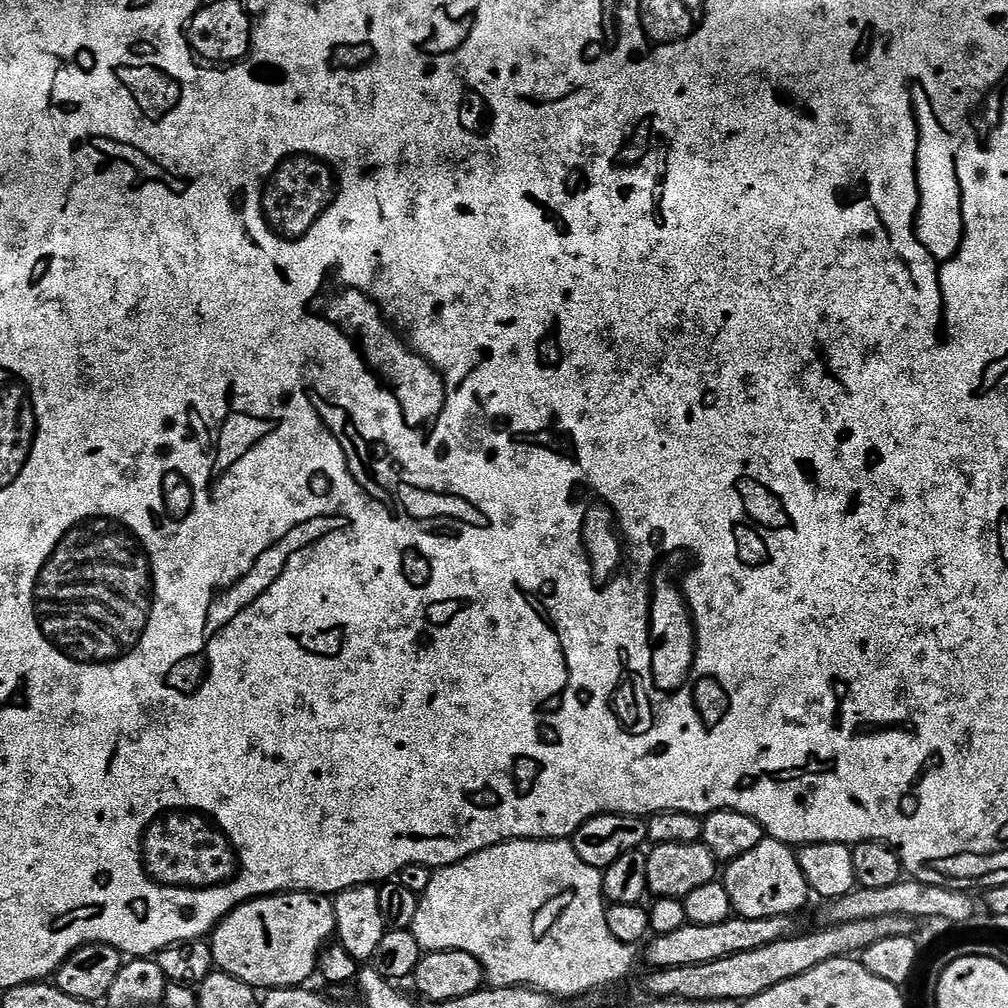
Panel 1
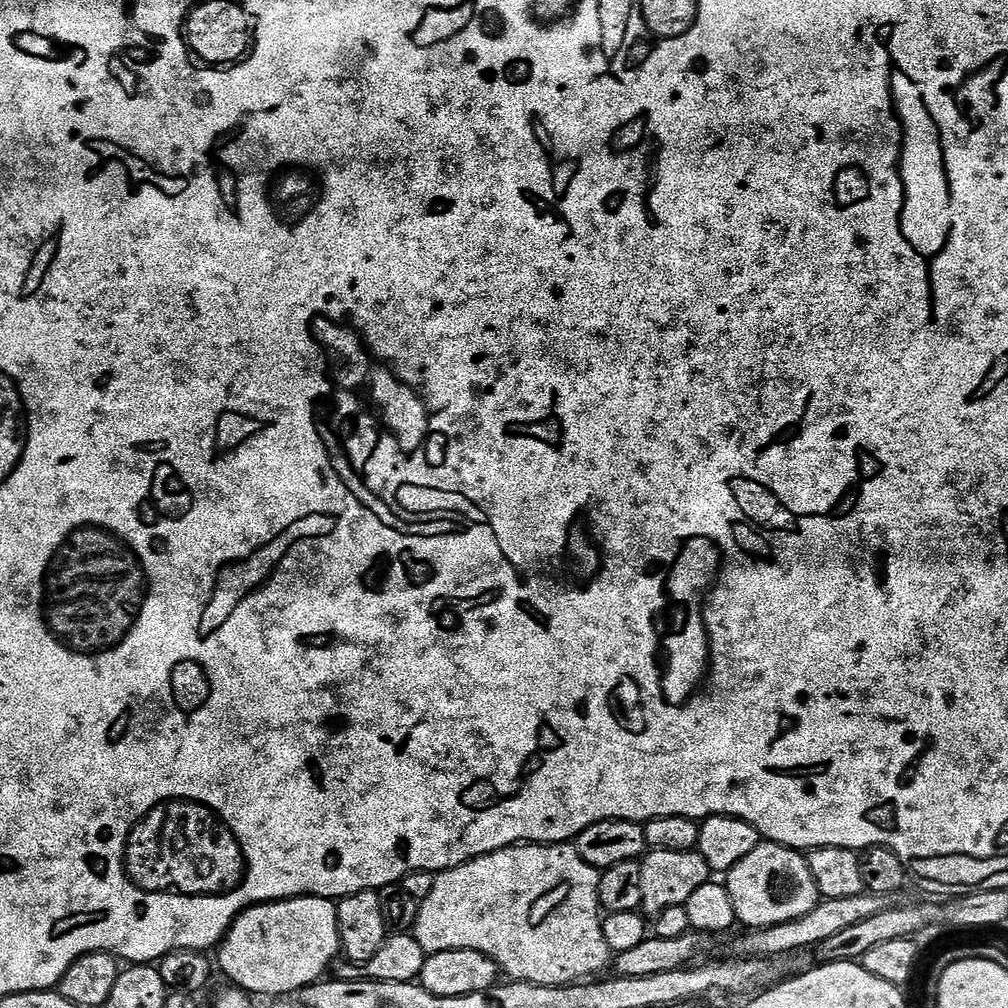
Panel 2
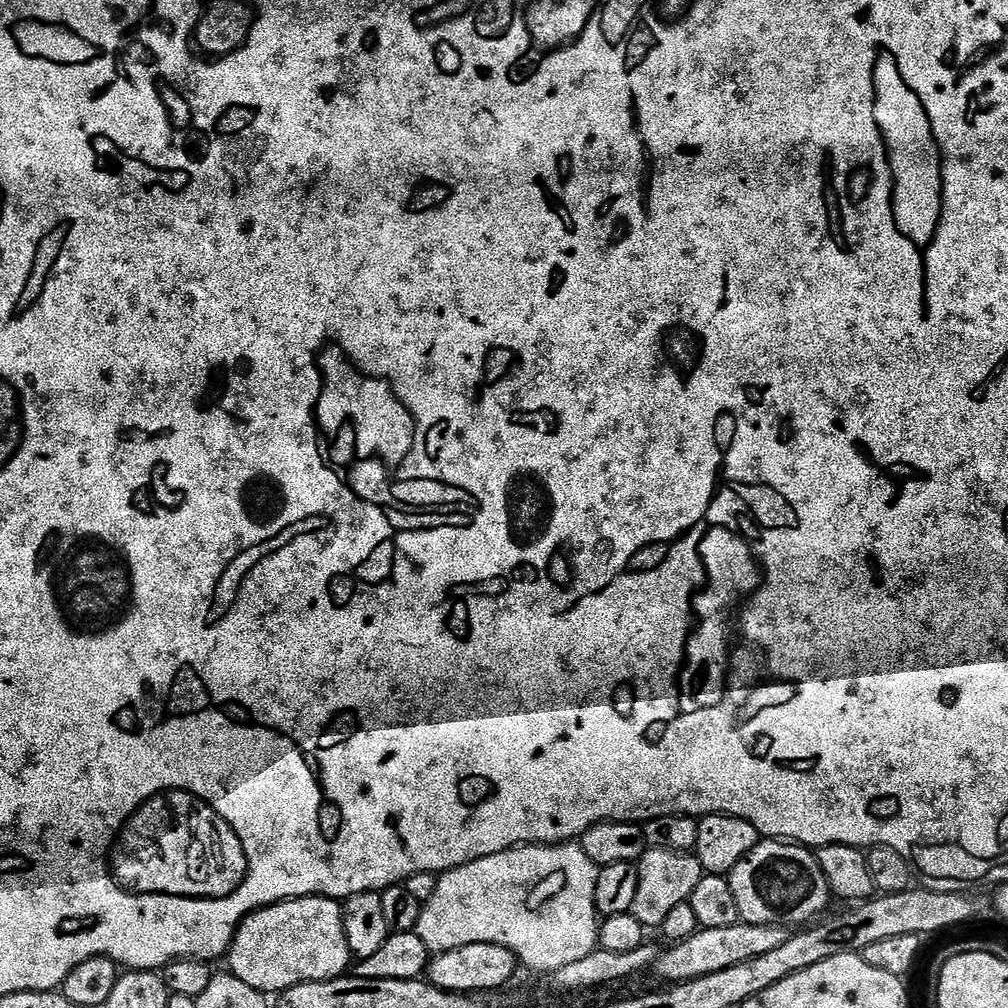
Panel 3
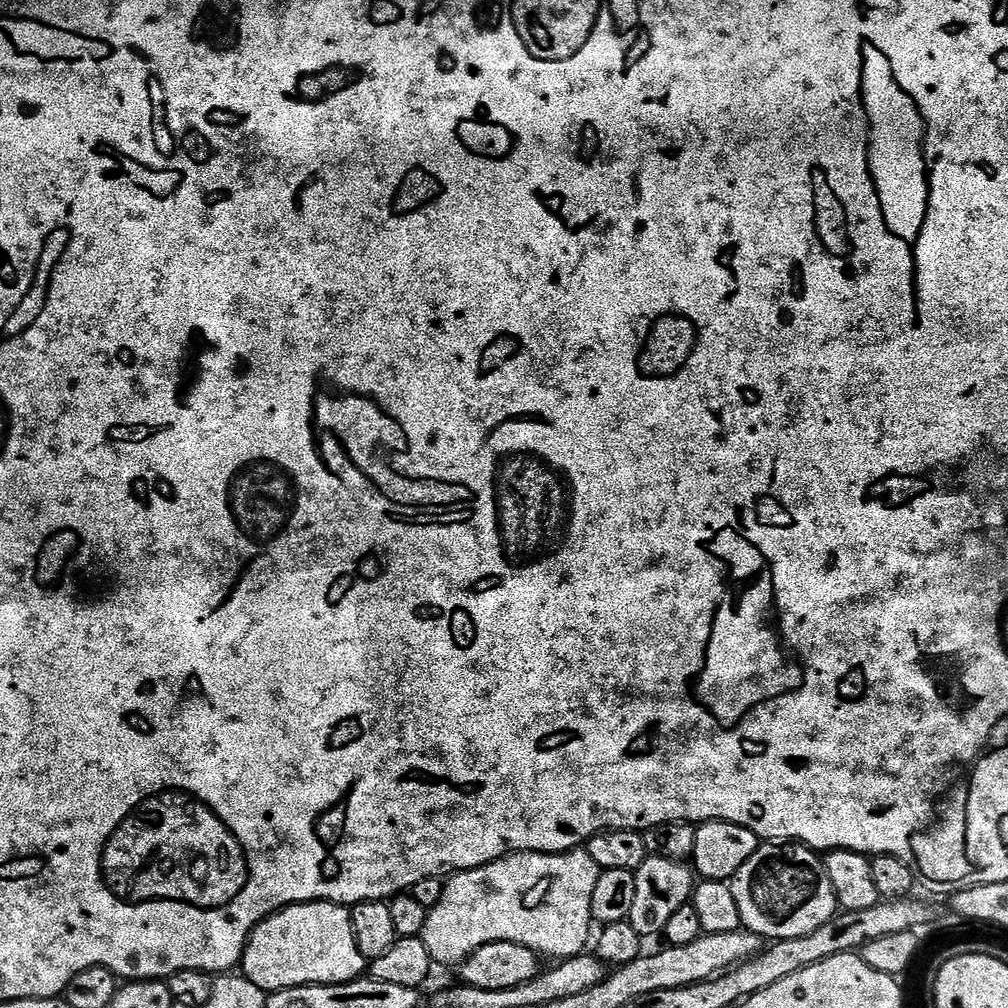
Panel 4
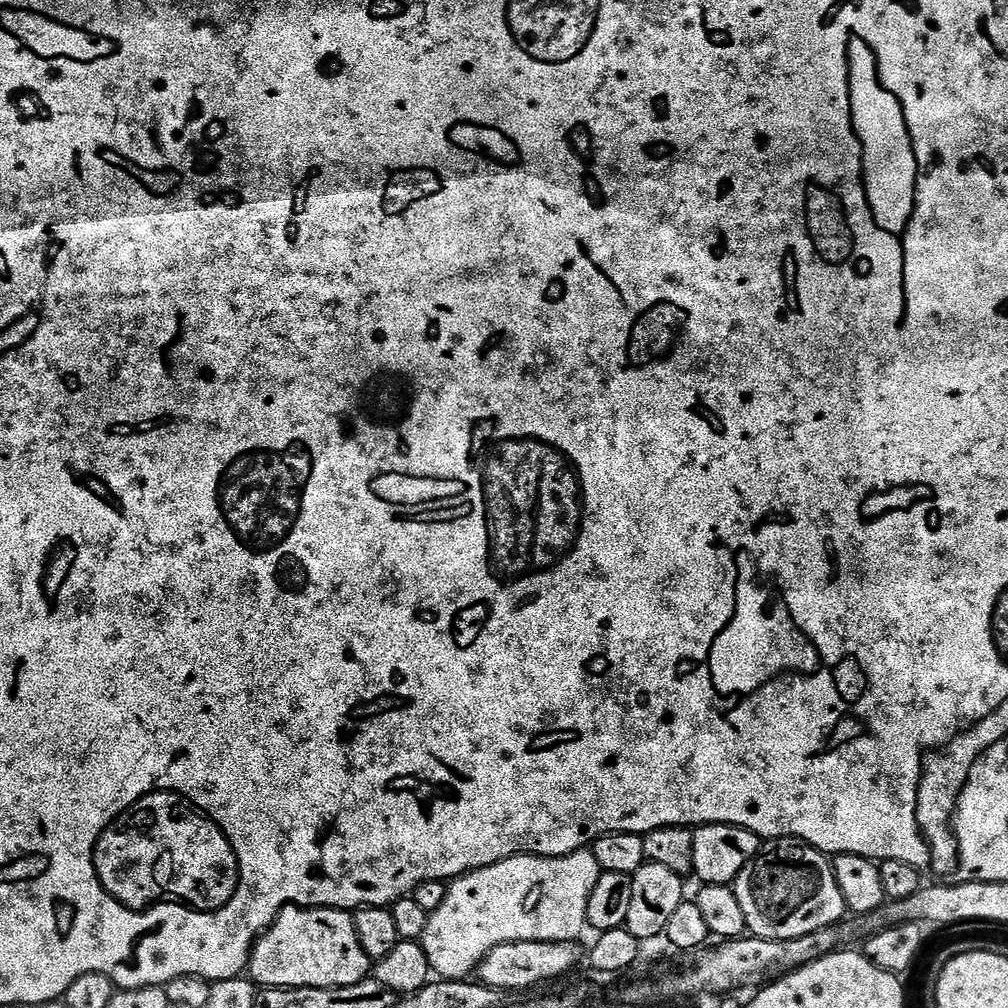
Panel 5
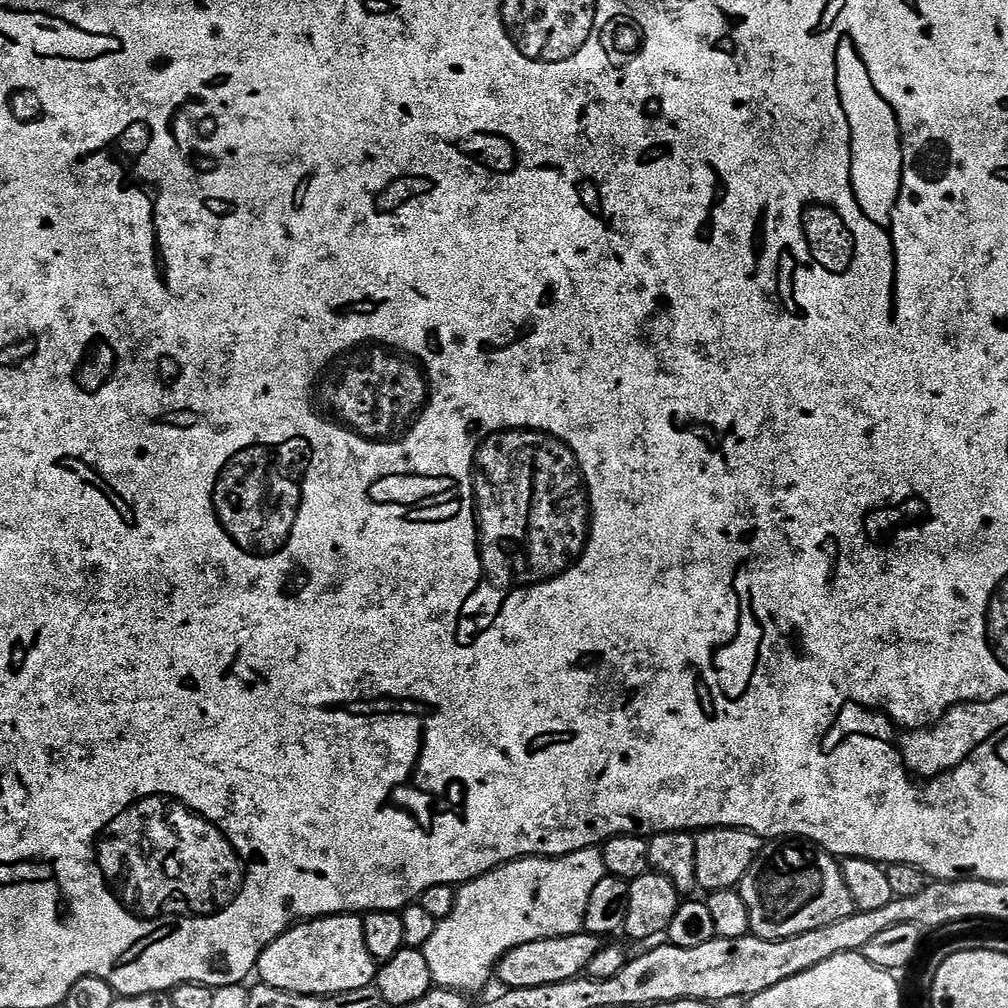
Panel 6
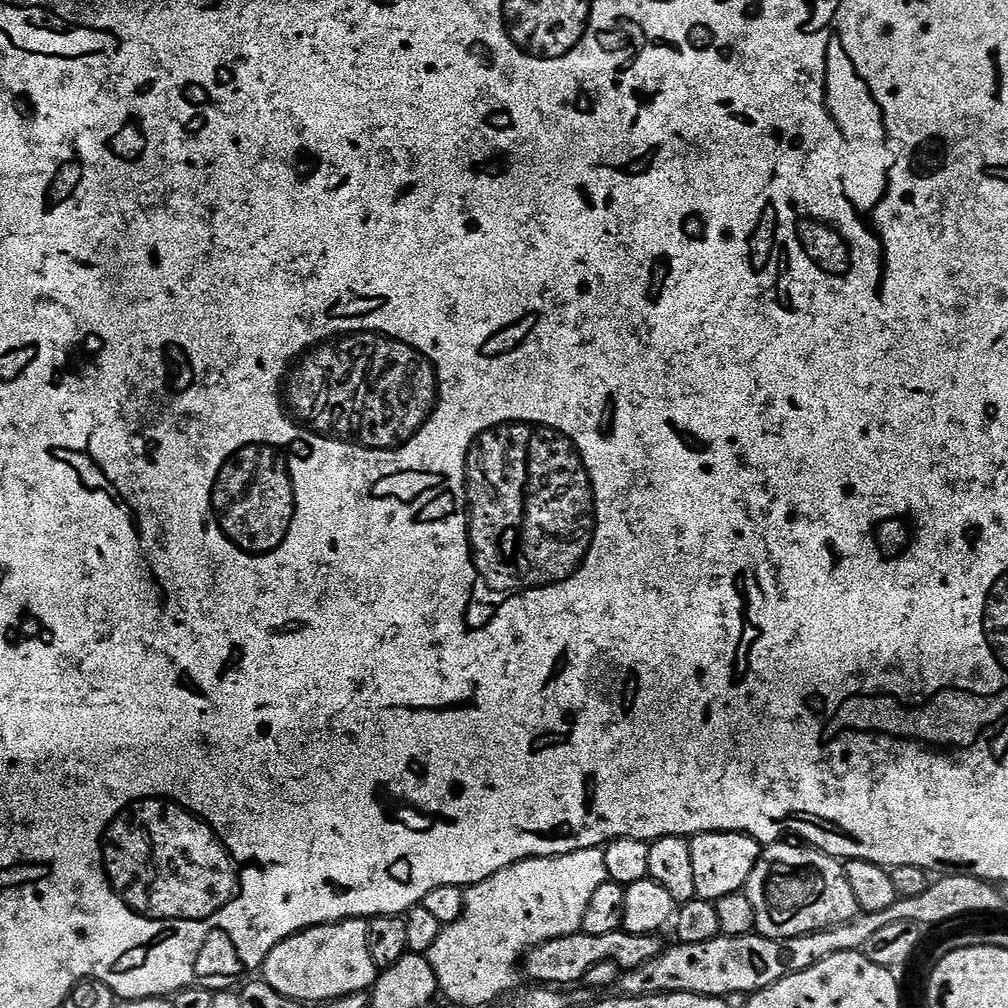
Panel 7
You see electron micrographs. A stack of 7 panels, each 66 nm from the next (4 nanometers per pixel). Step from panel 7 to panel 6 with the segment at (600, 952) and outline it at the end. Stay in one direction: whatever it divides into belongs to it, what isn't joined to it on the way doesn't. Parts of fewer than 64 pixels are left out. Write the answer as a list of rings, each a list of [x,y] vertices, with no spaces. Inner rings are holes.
[[[579,931],[572,936],[559,936],[526,942],[503,956],[494,969],[494,976],[504,983],[505,989],[550,986],[550,982],[566,982],[575,976],[587,973],[590,958],[598,954],[602,946],[601,937],[591,932]]]

